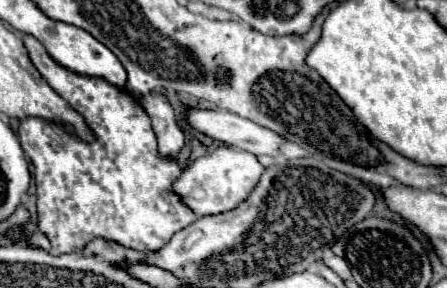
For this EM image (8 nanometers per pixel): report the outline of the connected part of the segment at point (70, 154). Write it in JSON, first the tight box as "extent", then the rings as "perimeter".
{"extent":[18,33,198,255],"perimeter":[[[18,33],[18,35],[38,73],[62,99],[70,103],[74,111],[78,111],[84,117],[86,125],[94,133],[94,141],[88,143],[82,141],[78,135],[68,133],[62,125],[42,117],[24,117],[18,123],[18,137],[22,141],[22,149],[34,165],[34,179],[38,189],[36,191],[38,231],[50,239],[52,245],[50,253],[62,255],[62,253],[80,251],[94,237],[104,237],[138,251],[158,251],[158,247],[164,247],[176,231],[194,223],[198,215],[182,201],[178,193],[170,189],[172,183],[180,177],[182,167],[178,159],[168,159],[160,155],[152,121],[148,113],[140,107],[140,103],[126,89],[118,89],[102,77],[78,75],[58,65],[46,53],[44,45],[36,37],[26,33]]]}

